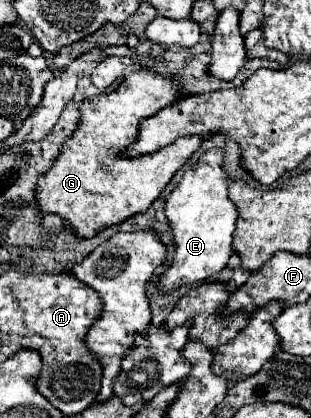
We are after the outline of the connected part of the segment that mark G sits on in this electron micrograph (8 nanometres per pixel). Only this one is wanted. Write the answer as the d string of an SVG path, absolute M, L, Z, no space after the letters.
M151 70L131 72L115 92L83 100L75 132L65 140L59 158L41 174L35 186L39 218L45 214L63 216L77 238L91 238L109 226L121 224L133 214L145 212L161 194L173 174L189 160L205 138L185 136L173 144L139 158L121 158L121 152L135 142L139 122L179 100L179 84Z

